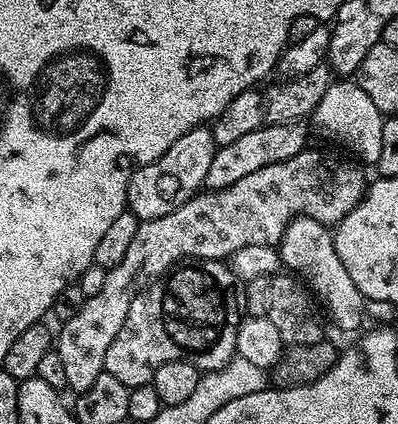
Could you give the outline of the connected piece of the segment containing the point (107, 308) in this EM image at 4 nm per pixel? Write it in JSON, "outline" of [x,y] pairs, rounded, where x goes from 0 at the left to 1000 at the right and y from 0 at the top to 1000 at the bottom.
{"outline":[[[766,351],[719,380],[668,389],[668,399],[648,399],[648,408],[628,408],[628,417],[608,417],[608,427],[588,427],[588,436],[568,446],[505,448],[457,483],[447,483],[437,502],[417,502],[417,512],[387,512],[354,521],[347,531],[347,550],[337,550],[334,568],[322,580],[317,606],[307,606],[296,625],[269,632],[264,649],[271,651],[254,663],[241,696],[224,693],[214,703],[206,729],[196,729],[186,748],[158,755],[153,771],[161,774],[138,792],[136,823],[146,842],[156,842],[156,861],[166,861],[171,913],[178,920],[186,917],[183,925],[198,927],[226,917],[226,908],[236,908],[236,896],[261,877],[266,823],[276,823],[286,795],[296,795],[296,776],[307,776],[337,700],[384,663],[399,660],[392,658],[399,649],[420,651],[455,616],[505,611],[563,616],[598,587],[618,587],[618,578],[701,575],[714,542],[749,507],[774,507],[789,521],[817,531],[842,531],[869,514],[915,465],[920,429],[915,432],[912,408],[902,403],[907,396],[882,394],[854,375],[834,375],[822,384],[809,358],[784,354]]]}

